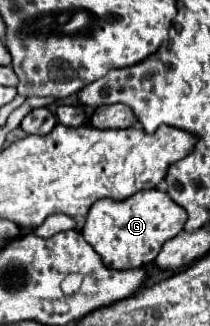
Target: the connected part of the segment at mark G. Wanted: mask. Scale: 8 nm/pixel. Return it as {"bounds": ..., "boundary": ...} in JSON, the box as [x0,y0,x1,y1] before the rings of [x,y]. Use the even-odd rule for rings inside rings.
{"bounds":[81,189,187,271],"boundary":[[[149,189],[135,193],[125,201],[99,199],[91,207],[81,233],[85,241],[89,241],[89,245],[99,253],[107,269],[123,271],[151,263],[159,255],[163,243],[183,231],[185,221],[187,213],[183,207],[171,201],[165,191]]]}

